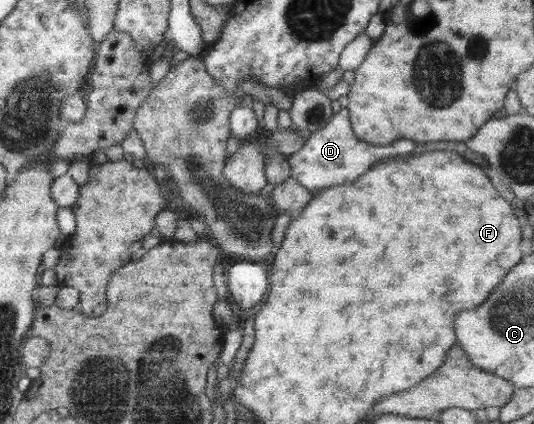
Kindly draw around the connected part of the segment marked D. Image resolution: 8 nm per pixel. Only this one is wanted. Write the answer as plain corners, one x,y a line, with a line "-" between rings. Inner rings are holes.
343,106
337,114
331,116
325,126
311,133
305,144
301,146
301,150
288,157
290,174
311,194
315,194
323,188
353,183
357,177
369,171
377,160
409,156
409,152
413,152
414,144
413,140
406,139
399,139
386,145
369,145
359,140
352,130
349,110

